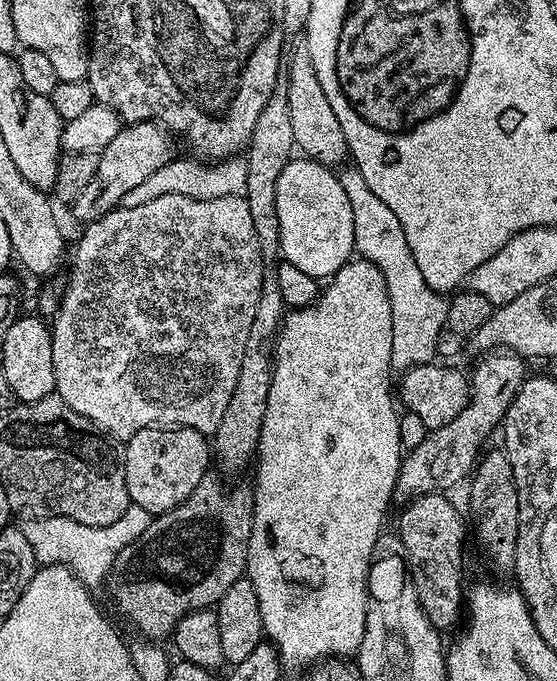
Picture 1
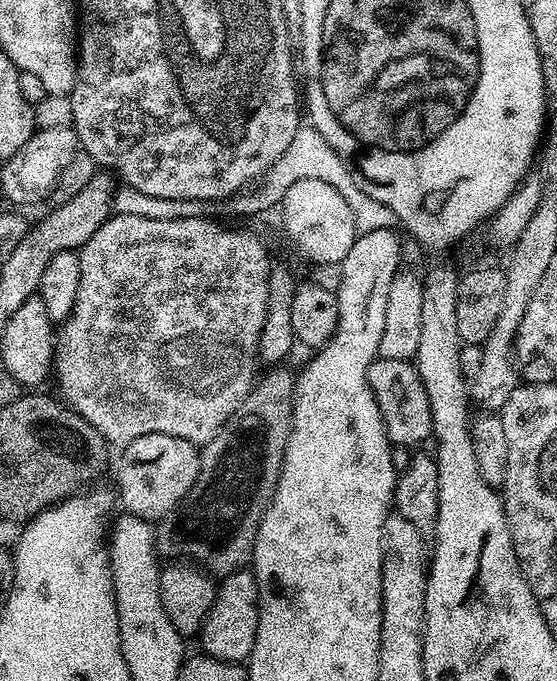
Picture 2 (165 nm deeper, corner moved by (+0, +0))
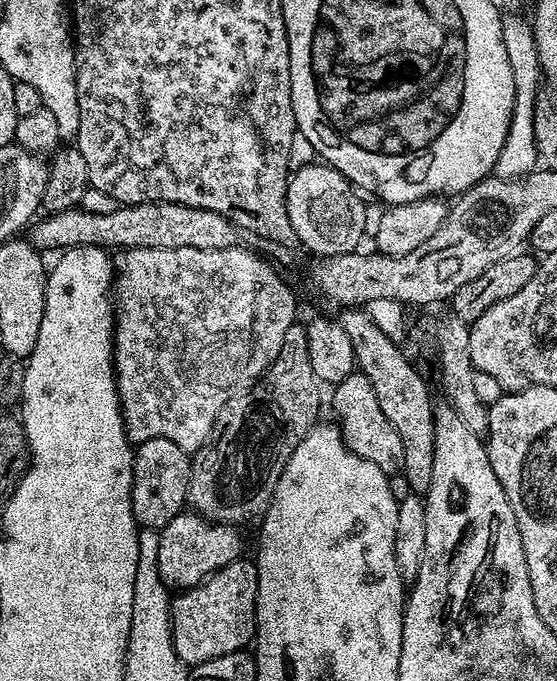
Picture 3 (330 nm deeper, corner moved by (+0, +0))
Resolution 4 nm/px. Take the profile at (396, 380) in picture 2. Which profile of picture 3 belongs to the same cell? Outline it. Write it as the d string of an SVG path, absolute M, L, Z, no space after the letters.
M357 370L342 378L342 382L335 384L331 392L332 408L336 411L335 419L338 421L345 446L366 462L374 462L378 470L389 474L399 473L404 466L402 438L398 438L398 430L394 430L386 414L382 414L378 406L378 398L374 395L374 386L370 384L370 378L366 378L364 372Z

